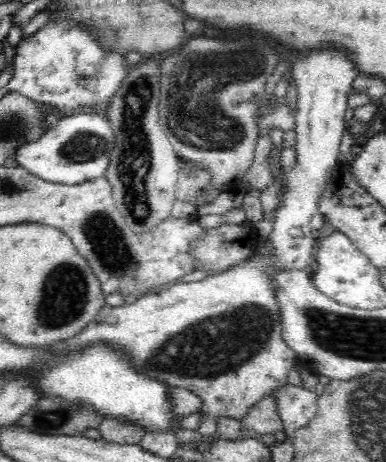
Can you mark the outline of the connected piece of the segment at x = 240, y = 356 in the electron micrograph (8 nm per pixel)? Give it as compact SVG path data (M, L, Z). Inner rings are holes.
M323 48L323 50L307 50L303 54L299 54L295 64L292 66L292 74L294 76L294 82L297 87L298 99L296 103L296 144L294 145L296 150L296 163L292 166L292 169L288 172L287 184L285 184L282 194L282 200L280 200L280 207L276 208L273 214L275 221L273 223L273 230L268 234L267 239L271 244L271 254L263 255L257 253L250 257L244 258L241 262L234 264L229 267L229 270L221 271L219 274L207 275L204 279L194 282L178 283L166 290L162 290L159 294L148 294L143 295L137 299L133 304L128 306L117 306L117 307L104 307L94 318L92 322L84 329L82 334L77 337L70 339L69 341L60 341L55 345L48 345L47 349L51 351L52 356L61 356L61 353L68 353L69 351L79 350L81 347L101 342L111 345L111 347L117 347L123 349L125 353L129 353L132 357L132 364L138 372L143 372L146 376L153 377L153 379L161 379L165 383L169 383L169 386L177 386L181 388L187 388L191 392L195 393L201 400L203 400L203 406L201 406L204 418L200 422L199 433L205 436L215 435L215 429L217 428L217 422L219 418L231 417L233 419L239 419L239 421L245 418L246 414L251 410L254 404L257 404L260 400L267 396L271 396L275 393L275 390L279 390L281 386L285 386L287 378L289 377L290 370L293 368L294 363L298 362L295 351L285 343L283 339L280 305L276 298L275 287L273 287L273 280L277 276L277 272L281 270L303 270L309 267L311 254L313 254L313 244L315 244L315 238L311 233L311 218L317 214L317 208L319 208L319 200L321 200L321 194L325 192L335 168L337 168L337 162L339 157L339 144L341 144L341 138L343 138L343 132L345 132L345 110L347 110L347 99L352 94L353 82L355 78L359 76L357 71L357 65L353 64L353 60L349 60L349 56L343 52L343 50L337 50L337 48Z

